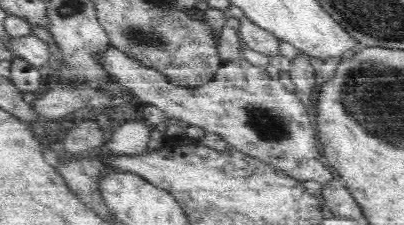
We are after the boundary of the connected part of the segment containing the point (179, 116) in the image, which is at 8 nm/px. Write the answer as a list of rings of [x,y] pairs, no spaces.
[[[110,47],[101,59],[103,66],[112,75],[114,81],[122,83],[134,97],[149,105],[155,105],[175,122],[182,120],[189,125],[202,127],[206,132],[218,134],[233,149],[247,153],[256,159],[265,161],[300,181],[318,181],[324,185],[334,181],[332,173],[320,161],[320,151],[316,148],[315,124],[310,121],[308,109],[298,98],[297,92],[288,91],[278,79],[272,79],[266,68],[254,66],[244,56],[224,62],[210,81],[196,86],[172,85],[159,71],[131,60],[126,54]]]

